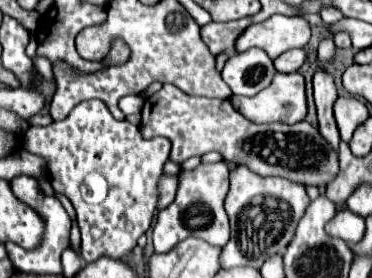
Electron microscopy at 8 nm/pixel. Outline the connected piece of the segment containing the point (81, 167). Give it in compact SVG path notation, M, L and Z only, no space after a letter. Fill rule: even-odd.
M101 100L81 102L61 122L49 126L29 126L21 138L23 148L31 154L43 156L49 166L49 178L55 192L65 194L77 212L81 228L81 256L93 262L101 256L123 258L133 250L139 236L147 232L157 210L159 180L165 176L163 166L169 160L167 138L143 138L139 128L127 120L115 120ZM99 172L107 184L109 194L101 204L89 204L81 196L85 178Z

